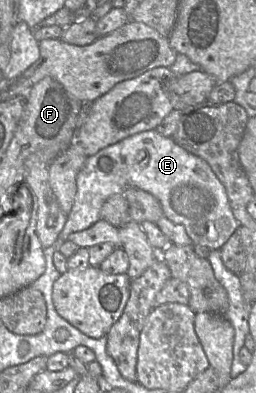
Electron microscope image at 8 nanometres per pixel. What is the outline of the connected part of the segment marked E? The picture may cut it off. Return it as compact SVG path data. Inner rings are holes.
M155 129L143 131L109 145L96 154L87 157L84 166L76 177L77 193L70 213L67 215L64 228L59 235L58 242L68 241L70 234L83 231L101 219L101 208L104 202L111 196L123 194L131 187L142 189L152 194L160 203L164 216L184 227L193 244L205 246L210 250L219 250L230 238L240 224L235 219L224 186L219 181L210 165L202 158L193 155L178 145L172 137L165 137ZM101 157L111 159L111 170L101 170L98 161ZM197 224L204 224L205 228L217 233L215 240L209 240L205 235L198 235L194 231Z

